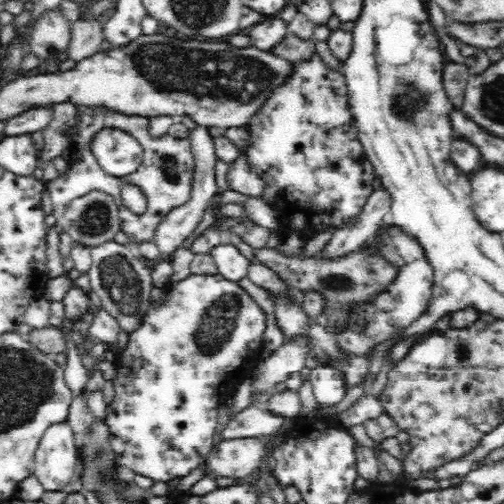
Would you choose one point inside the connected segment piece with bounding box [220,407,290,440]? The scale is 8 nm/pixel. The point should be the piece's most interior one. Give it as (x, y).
(251, 421)

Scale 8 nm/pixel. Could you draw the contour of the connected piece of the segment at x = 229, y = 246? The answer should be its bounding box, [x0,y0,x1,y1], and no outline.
[209,239,248,280]

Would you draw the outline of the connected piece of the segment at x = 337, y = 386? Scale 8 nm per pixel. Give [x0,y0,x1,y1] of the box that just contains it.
[310,367,347,406]

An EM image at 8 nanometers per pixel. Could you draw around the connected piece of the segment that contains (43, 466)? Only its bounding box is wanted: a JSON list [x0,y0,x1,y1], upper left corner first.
[34,420,77,491]

